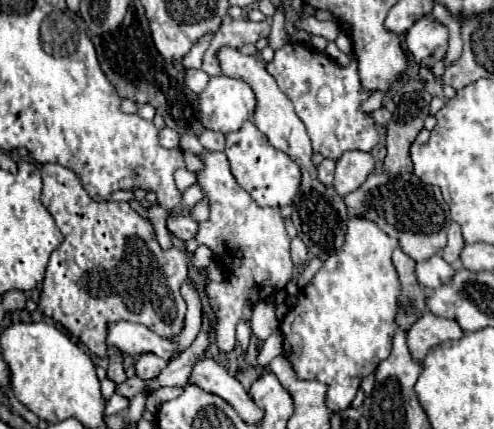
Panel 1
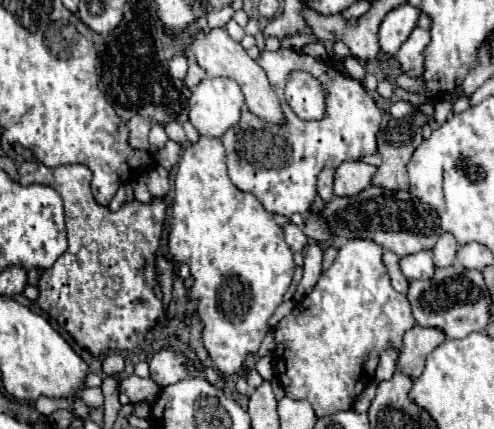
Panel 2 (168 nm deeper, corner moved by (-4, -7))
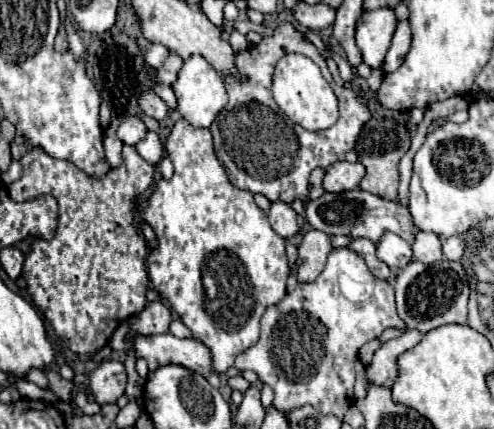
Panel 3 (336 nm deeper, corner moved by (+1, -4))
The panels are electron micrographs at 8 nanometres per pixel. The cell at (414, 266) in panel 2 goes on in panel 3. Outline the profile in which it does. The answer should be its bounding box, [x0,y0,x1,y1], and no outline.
[377,232,413,270]

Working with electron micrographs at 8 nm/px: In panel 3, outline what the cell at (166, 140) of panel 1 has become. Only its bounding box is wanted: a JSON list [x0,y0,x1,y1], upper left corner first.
[117,116,147,144]

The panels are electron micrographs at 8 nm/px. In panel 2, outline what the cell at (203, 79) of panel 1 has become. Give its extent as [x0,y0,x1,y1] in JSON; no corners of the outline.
[168,55,188,79]

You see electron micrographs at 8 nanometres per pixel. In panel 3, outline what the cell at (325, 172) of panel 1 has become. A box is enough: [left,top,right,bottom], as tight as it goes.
[309,168,325,200]

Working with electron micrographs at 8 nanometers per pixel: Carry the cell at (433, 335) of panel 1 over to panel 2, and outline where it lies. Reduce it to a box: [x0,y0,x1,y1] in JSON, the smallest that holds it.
[396,325,444,379]

